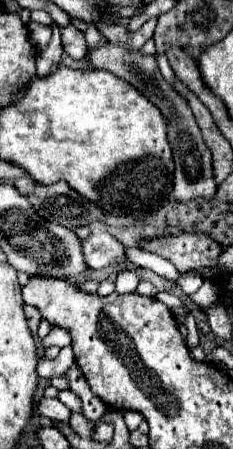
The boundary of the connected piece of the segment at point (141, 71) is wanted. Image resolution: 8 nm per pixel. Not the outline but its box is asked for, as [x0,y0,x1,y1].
[87,40,215,202]

